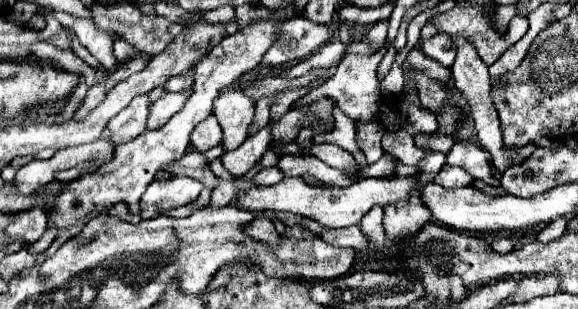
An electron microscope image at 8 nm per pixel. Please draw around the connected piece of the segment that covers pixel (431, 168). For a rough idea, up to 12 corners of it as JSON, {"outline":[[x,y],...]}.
{"outline":[[427,154],[415,176],[421,184],[427,184],[443,168],[447,154]]}

